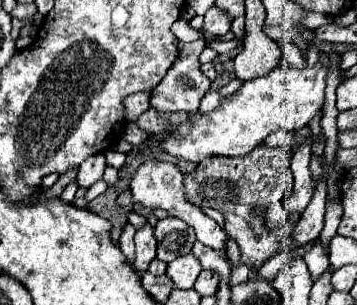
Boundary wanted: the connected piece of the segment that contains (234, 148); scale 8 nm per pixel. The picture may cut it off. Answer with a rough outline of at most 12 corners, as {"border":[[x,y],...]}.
{"border":[[341,53],[277,65],[161,149],[199,163],[247,155],[279,129],[299,131],[325,103]]}

